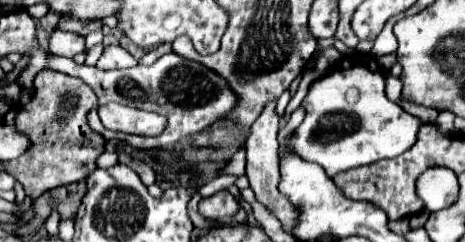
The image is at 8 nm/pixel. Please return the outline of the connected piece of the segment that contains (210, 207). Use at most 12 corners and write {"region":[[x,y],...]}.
{"region":[[227,190],[199,202],[209,220],[231,218],[241,204]]}

